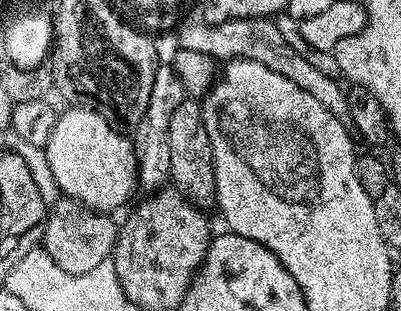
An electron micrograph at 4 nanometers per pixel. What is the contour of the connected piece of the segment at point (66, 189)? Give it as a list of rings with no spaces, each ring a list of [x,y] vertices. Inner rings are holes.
[[[72,106],[69,109],[69,112],[61,111],[57,115],[56,126],[48,139],[47,153],[54,181],[58,182],[60,192],[67,199],[77,201],[96,212],[115,213],[115,208],[122,207],[131,198],[132,191],[138,188],[135,143],[113,128],[100,112],[83,106]]]

